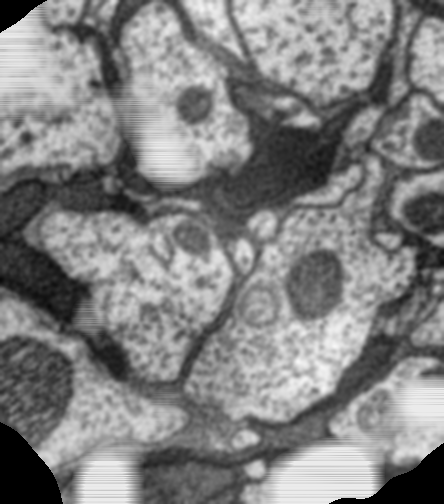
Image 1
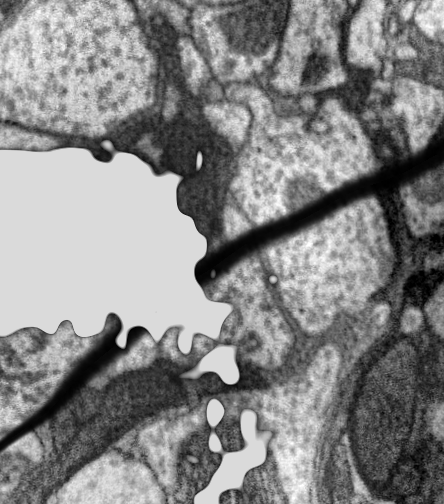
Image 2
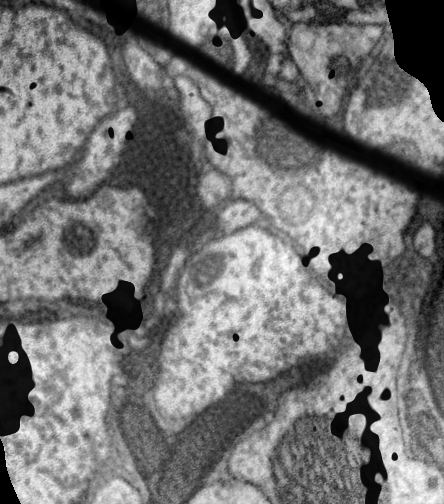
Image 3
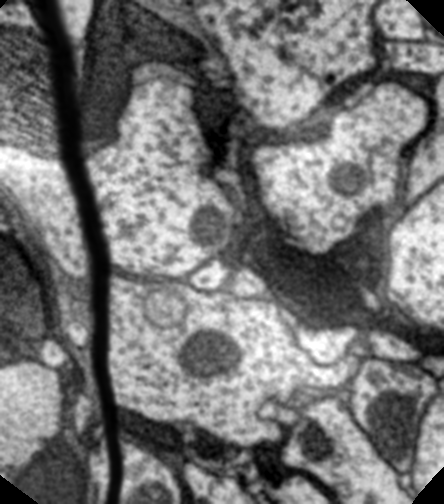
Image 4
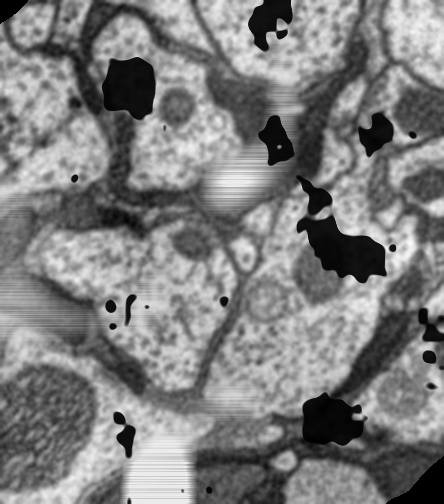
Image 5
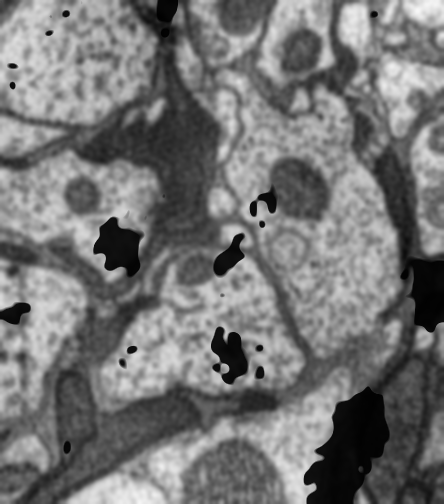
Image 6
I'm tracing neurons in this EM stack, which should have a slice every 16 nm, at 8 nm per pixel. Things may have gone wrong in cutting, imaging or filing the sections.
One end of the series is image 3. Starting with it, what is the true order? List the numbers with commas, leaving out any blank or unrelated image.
3, 1, 6, 5, 4, 2

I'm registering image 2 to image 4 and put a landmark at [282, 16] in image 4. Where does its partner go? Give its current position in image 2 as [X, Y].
[7, 367]

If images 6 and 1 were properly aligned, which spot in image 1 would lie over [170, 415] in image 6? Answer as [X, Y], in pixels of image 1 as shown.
[56, 294]

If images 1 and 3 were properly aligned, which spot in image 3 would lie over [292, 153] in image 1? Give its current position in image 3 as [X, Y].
[149, 146]

